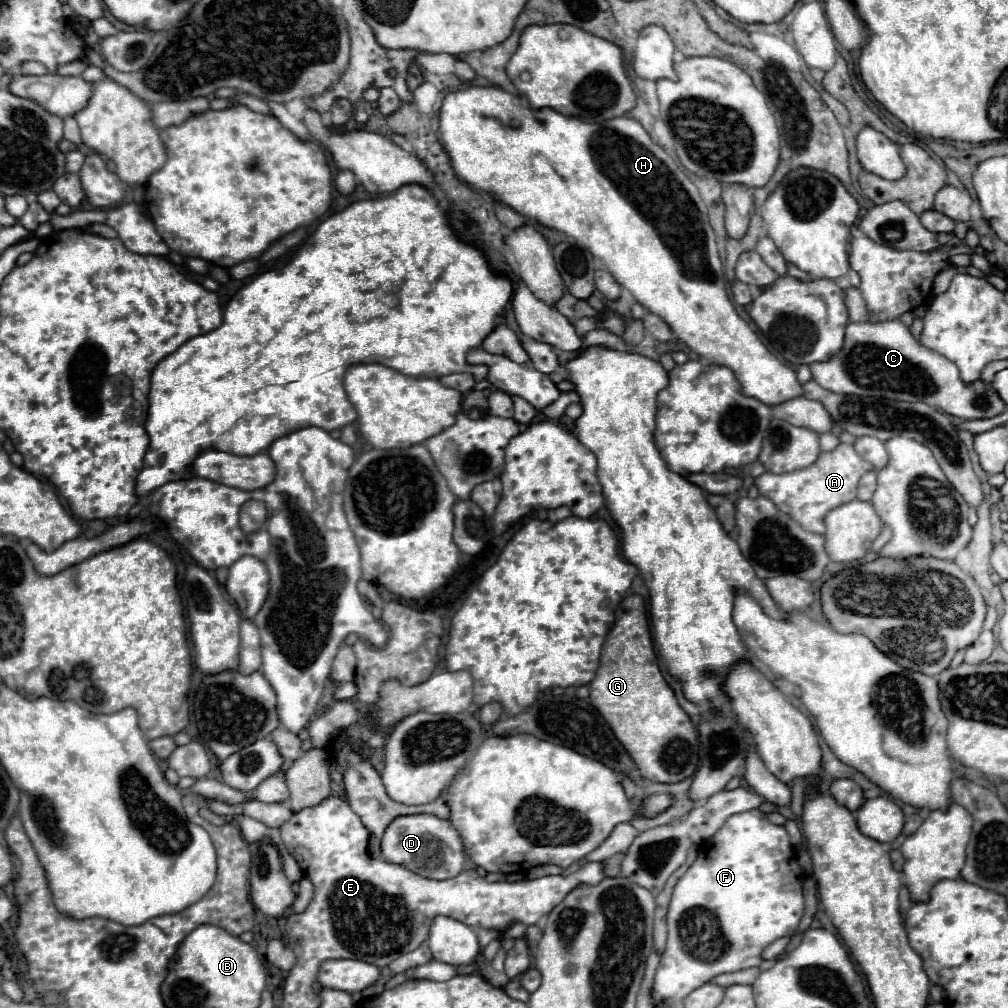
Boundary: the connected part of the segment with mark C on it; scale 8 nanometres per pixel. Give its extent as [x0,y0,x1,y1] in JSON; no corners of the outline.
[809,320,1007,420]

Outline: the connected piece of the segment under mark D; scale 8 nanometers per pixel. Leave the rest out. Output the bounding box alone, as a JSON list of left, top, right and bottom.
[381,814,465,880]

